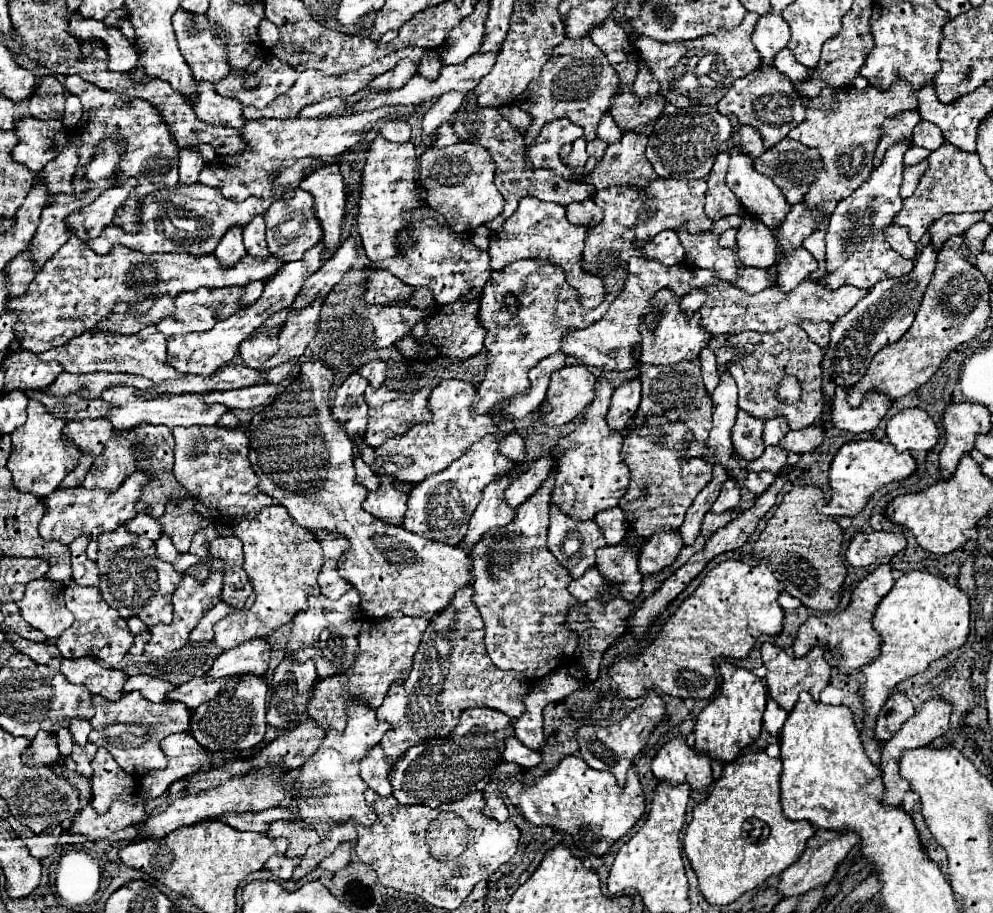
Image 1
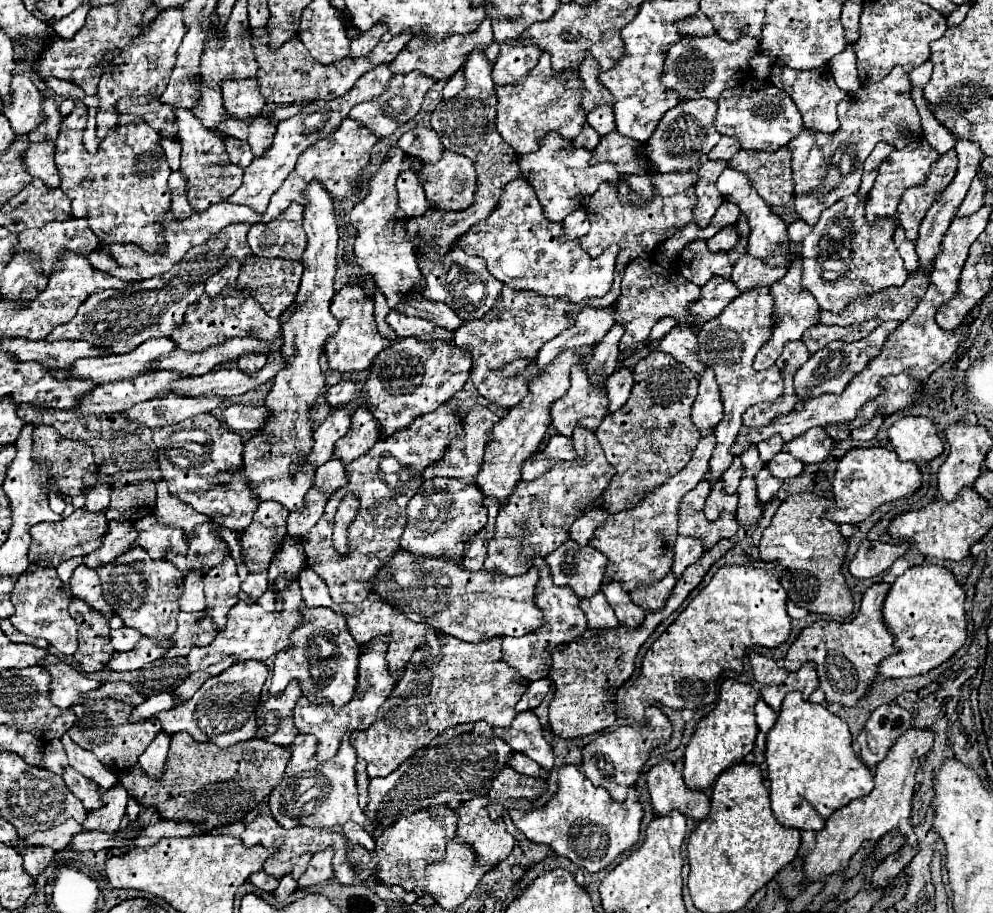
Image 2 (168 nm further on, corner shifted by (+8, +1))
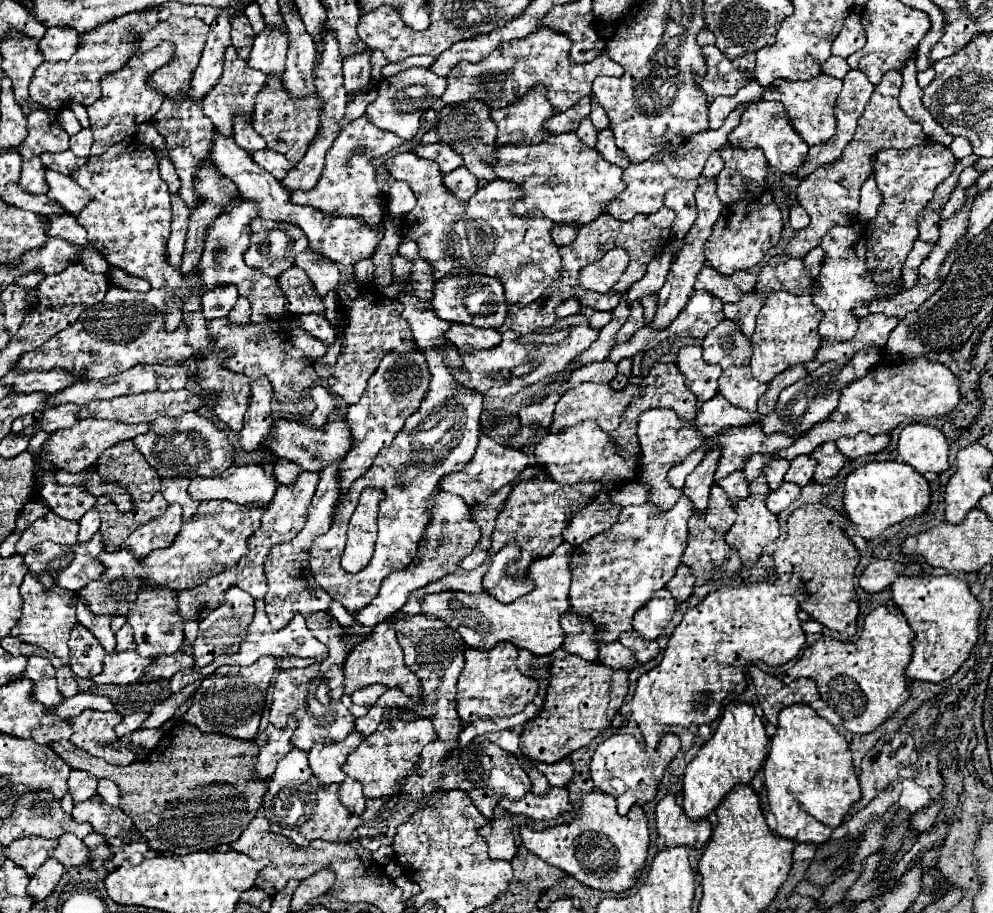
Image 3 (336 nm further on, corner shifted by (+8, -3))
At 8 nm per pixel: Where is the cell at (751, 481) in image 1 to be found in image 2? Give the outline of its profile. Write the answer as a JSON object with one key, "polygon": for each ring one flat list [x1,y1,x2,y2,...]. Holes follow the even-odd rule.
{"polygon":[[762,468,762,472,758,472,756,476,756,484,758,484,758,498,762,502,770,502,772,496,776,496,776,492,780,490,782,480,774,478,768,468]]}

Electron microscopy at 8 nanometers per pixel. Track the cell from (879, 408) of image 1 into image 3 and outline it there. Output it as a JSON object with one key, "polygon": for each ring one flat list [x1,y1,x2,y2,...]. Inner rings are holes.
{"polygon":[[858,434,854,438,838,438,836,446,838,450,848,456,848,458,860,458,866,454,874,454,880,452,888,446,890,436,888,434,878,434,878,436,866,436,866,434]]}

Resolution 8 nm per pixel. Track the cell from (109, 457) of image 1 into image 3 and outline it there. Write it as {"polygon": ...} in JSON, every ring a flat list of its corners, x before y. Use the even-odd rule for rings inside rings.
{"polygon":[[96,508,88,510,82,518,80,518,80,532,78,532,78,542,86,542,90,540,90,536,94,532,98,532,100,528,100,512]]}

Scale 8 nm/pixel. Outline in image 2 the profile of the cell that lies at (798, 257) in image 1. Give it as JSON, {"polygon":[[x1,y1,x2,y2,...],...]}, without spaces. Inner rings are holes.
{"polygon":[[796,260,790,268,790,272,786,272,786,276,778,282,774,282,770,286,770,294,774,298,774,328,772,328,772,338,764,344,762,350,758,350,756,358,754,358,754,368,756,370,766,370,770,368,778,356,782,354,782,348,786,342,792,342,792,340,800,340,802,334,820,322,820,308,818,308,818,302,814,300,814,296,810,296,810,292,806,292,802,288,802,260]]}

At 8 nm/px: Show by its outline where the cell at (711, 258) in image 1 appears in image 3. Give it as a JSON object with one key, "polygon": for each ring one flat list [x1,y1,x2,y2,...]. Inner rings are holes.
{"polygon":[[704,262,702,272,698,274,698,280,694,284,694,290,706,290,720,298,722,302,736,302,744,292,752,290,756,284,756,274,738,270,730,276,722,276,710,268,710,264]]}

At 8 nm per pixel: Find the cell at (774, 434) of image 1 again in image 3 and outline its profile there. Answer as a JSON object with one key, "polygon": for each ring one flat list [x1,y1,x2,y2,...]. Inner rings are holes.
{"polygon":[[778,456,768,460,768,464,766,464,766,468,764,468,764,474,766,474,768,484,770,484,772,490,776,490,776,488,780,486,780,482,782,482,786,470,788,470,788,464,790,464,790,462,786,462,786,458,778,458]]}

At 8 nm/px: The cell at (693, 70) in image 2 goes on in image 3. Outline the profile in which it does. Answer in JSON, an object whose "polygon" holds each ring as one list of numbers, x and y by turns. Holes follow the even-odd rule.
{"polygon":[[706,46,704,56,708,70,698,82,705,96,708,96,708,102,716,96,734,96,750,78,754,78,756,54,730,60,716,46]]}

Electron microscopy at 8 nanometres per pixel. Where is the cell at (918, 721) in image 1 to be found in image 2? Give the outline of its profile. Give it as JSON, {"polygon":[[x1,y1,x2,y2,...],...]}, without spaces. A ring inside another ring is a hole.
{"polygon":[[918,728,906,730,896,740,888,756,876,766,874,790,868,796,852,800,848,806,836,810,826,820,826,828,816,832,816,848,804,854,804,872,810,882,822,880,824,876,844,870,864,840,878,840,886,832,894,830,902,820,910,818,916,772,920,768,920,760,930,752,932,744,934,744,932,730,918,730]]}

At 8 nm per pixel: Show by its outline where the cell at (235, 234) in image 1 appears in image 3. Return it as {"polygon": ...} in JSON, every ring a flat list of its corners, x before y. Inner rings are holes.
{"polygon":[[234,284,218,286,202,296,202,312,204,312,206,320,224,318,224,316,228,316,228,312,236,304,236,300,238,300,238,292,236,292]]}

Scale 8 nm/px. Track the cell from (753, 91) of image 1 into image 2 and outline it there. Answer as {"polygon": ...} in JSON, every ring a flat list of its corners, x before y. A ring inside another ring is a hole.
{"polygon":[[746,82,722,92,718,98,718,114,716,114,716,130,724,136,734,136,740,140,744,150,758,150,758,152,776,152,778,148,786,146,794,140,802,130,802,116,790,96,774,84,766,82,762,90,746,88]]}

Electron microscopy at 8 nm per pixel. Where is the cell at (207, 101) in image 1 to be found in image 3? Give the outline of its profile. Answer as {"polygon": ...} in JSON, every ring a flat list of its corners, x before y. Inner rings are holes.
{"polygon":[[270,148,258,150,252,156,260,168,264,168,266,172,270,172,276,180,282,180,286,176,286,172,290,170,290,162,286,160,286,156,282,156,280,152,274,152]]}

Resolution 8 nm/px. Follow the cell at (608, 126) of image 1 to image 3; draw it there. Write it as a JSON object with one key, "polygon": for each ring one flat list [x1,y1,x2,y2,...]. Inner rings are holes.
{"polygon":[[592,100,590,120,592,120,596,132,600,132,600,130,604,130,604,128,610,128,610,120,608,120,608,116,606,116,606,110,598,104,598,100]]}

